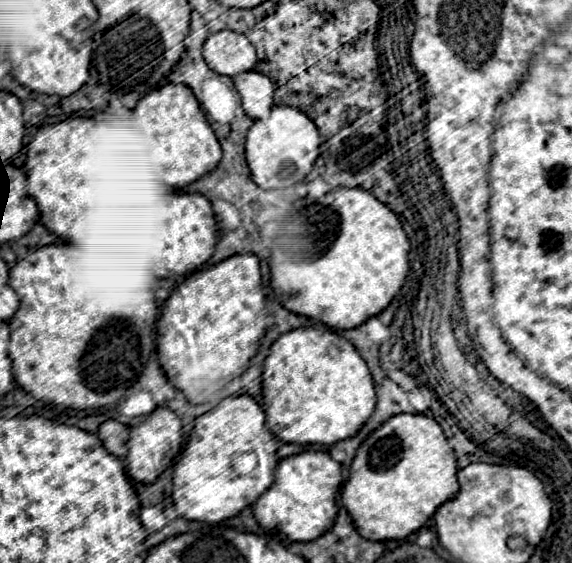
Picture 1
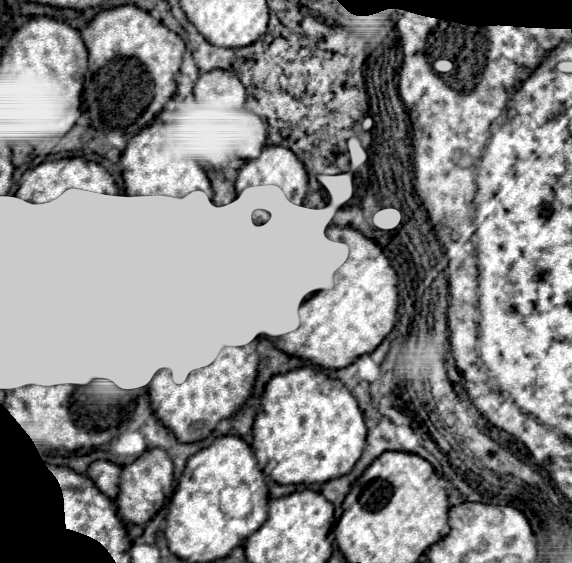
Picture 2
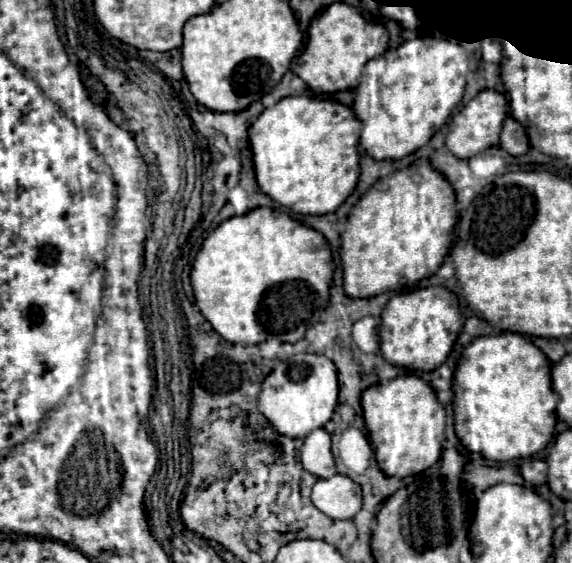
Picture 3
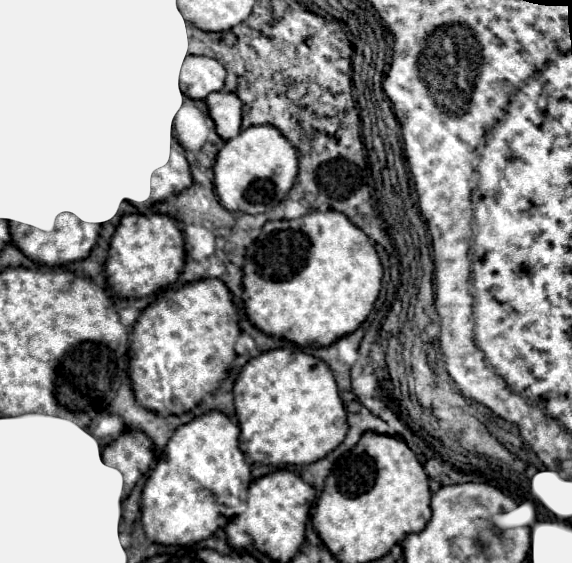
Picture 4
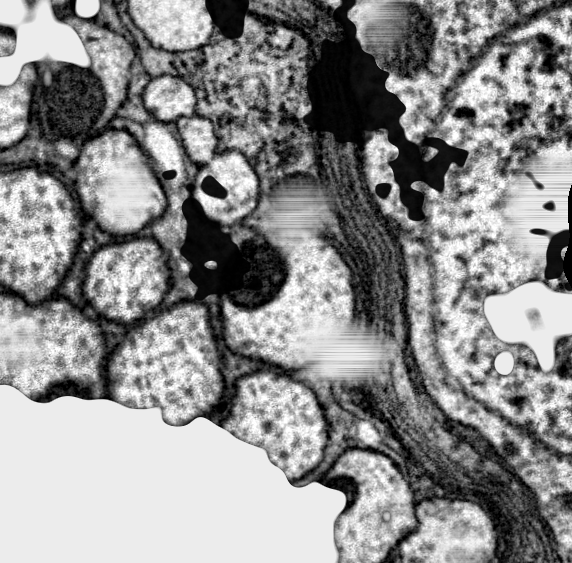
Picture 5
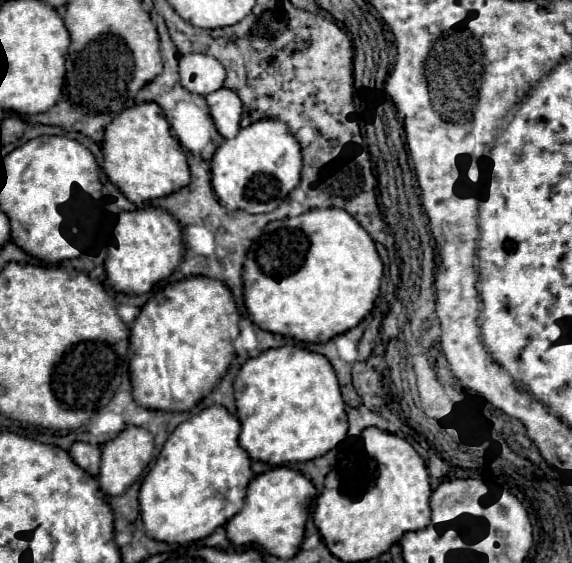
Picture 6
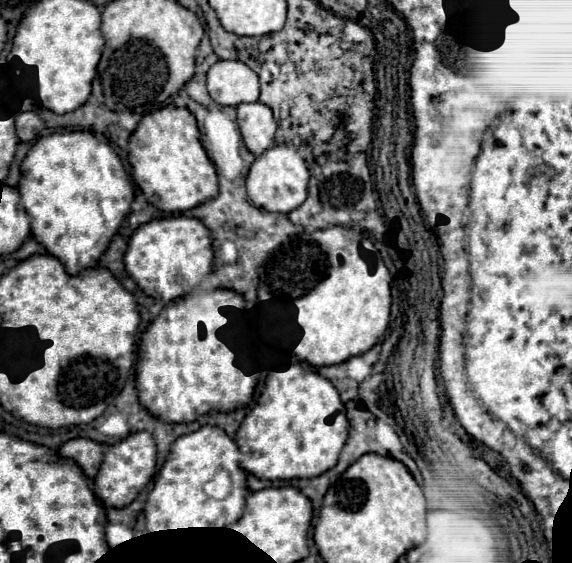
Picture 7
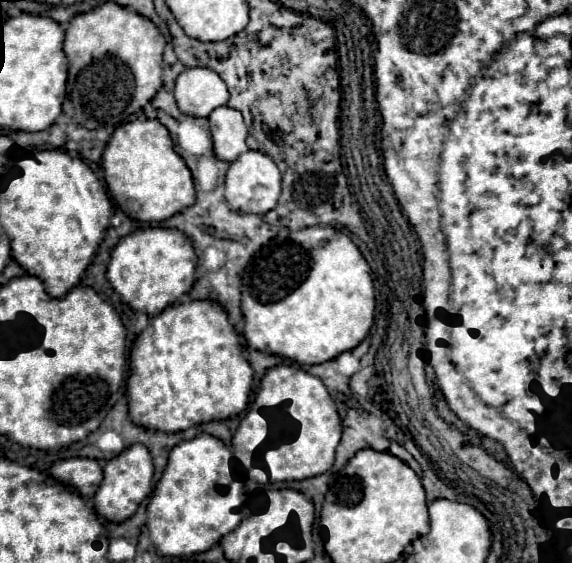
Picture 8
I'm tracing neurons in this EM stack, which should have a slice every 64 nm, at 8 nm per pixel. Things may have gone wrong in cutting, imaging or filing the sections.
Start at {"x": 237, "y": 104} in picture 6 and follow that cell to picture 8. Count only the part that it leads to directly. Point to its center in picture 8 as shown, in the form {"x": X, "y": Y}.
{"x": 230, "y": 134}

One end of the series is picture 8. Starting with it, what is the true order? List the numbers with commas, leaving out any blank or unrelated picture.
8, 7, 5, 2, 1, 3, 4, 6

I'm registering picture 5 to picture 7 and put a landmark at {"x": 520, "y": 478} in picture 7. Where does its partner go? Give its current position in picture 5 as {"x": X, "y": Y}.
{"x": 503, "y": 457}

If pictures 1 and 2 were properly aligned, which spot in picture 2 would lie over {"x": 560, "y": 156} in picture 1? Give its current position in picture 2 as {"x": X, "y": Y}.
{"x": 551, "y": 192}

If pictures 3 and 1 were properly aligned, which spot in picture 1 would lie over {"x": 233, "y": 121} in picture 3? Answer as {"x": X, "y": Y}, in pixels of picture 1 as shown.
{"x": 394, "y": 404}

